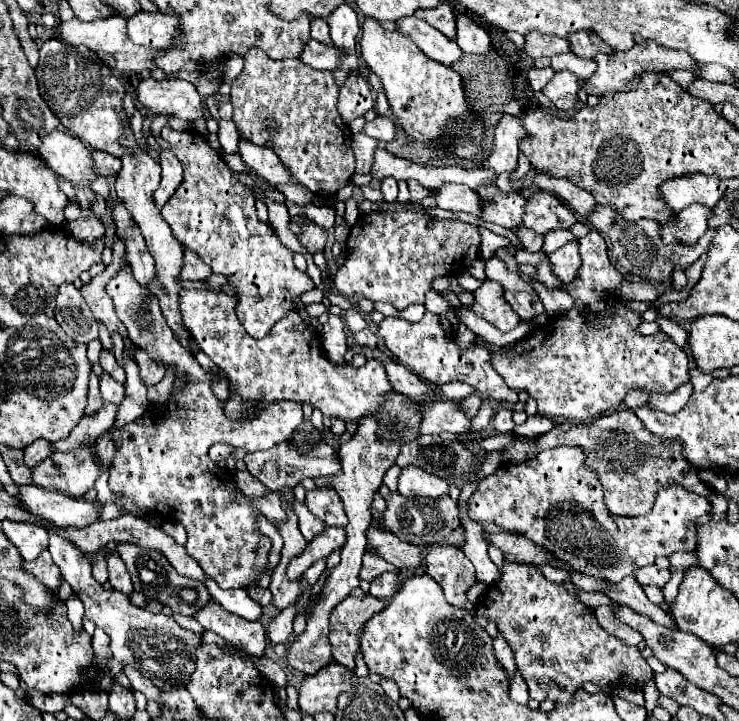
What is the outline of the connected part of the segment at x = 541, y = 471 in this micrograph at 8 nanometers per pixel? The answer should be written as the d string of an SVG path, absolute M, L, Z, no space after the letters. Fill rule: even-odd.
M556 446L540 452L532 460L524 460L520 464L504 464L494 476L488 476L480 482L478 490L470 496L470 518L474 522L494 522L502 528L516 530L518 534L534 540L536 544L544 544L554 556L560 560L568 560L568 564L576 564L576 570L582 574L602 578L608 582L616 582L624 576L634 574L634 570L642 566L654 564L656 556L670 556L678 550L678 546L692 546L696 550L696 520L700 516L710 514L712 504L708 498L688 492L680 484L670 484L664 490L656 492L656 502L652 510L644 516L614 516L608 512L602 486L596 470L584 466L586 454L576 446Z

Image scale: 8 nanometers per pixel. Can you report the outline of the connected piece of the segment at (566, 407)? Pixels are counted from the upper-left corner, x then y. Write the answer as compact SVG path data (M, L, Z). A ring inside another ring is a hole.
M592 230L584 238L578 240L582 266L568 286L568 294L574 298L574 308L566 312L566 316L550 316L544 324L536 324L528 336L512 344L506 354L492 352L492 364L498 374L506 380L506 384L514 392L528 392L530 398L538 402L538 414L548 418L566 418L566 420L586 420L598 418L608 410L616 410L626 396L626 390L632 386L650 390L650 392L672 392L680 384L688 382L688 356L676 354L680 348L674 346L673 340L666 334L658 332L653 335L642 336L638 326L642 322L642 314L630 310L630 302L624 296L616 294L616 288L624 284L624 274L618 272L606 254L604 238ZM594 322L602 322L604 326L596 328Z

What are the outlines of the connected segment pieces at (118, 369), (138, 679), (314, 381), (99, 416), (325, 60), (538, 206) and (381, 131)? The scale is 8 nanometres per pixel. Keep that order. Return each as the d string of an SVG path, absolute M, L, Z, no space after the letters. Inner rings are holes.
M102 348L102 352L100 352L100 366L102 366L102 370L110 372L110 374L120 382L120 384L126 382L126 374L124 374L122 366L116 362L114 354L112 354L110 350L106 350L106 348Z
M124 666L122 670L128 676L128 680L132 682L134 690L140 690L148 700L154 700L154 702L160 704L160 690L156 690L154 684L148 678L144 678L136 668L130 668L130 666Z
M182 290L180 294L180 310L186 328L192 332L200 350L204 350L230 380L232 394L224 404L226 418L248 418L260 404L294 400L316 406L326 418L358 424L362 418L372 416L386 402L386 396L394 392L380 360L368 360L360 368L352 368L348 362L334 364L320 346L320 336L314 336L298 310L288 312L266 338L256 340L240 324L236 304L236 296L228 294L198 290Z
M104 402L104 406L98 412L90 414L90 416L82 416L82 420L70 432L70 436L66 440L56 442L52 448L60 450L60 452L70 452L70 450L76 450L76 446L80 446L84 442L92 442L94 438L98 438L110 430L110 426L116 420L116 412L118 412L116 404Z
M308 40L308 44L302 48L298 60L316 70L334 70L336 64L340 62L340 54L342 52L336 46L326 46L316 40Z
M548 192L532 194L526 202L526 212L522 216L522 224L538 234L546 234L558 228L570 228L576 222L578 220L574 212Z
M376 116L372 122L364 126L364 134L380 140L380 142L392 142L396 138L396 124L388 116Z

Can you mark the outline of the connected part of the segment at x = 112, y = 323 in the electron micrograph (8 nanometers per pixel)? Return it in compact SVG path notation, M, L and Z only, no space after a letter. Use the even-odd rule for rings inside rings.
M114 238L112 250L114 250L112 264L106 266L106 270L100 276L92 278L92 282L82 288L82 296L84 296L86 304L90 306L92 314L100 322L104 322L108 326L108 330L120 332L124 336L124 326L120 326L120 320L116 320L116 312L112 312L112 298L106 294L104 286L116 274L116 268L120 268L120 260L126 260L126 252L124 252L124 246L120 244L118 238Z

